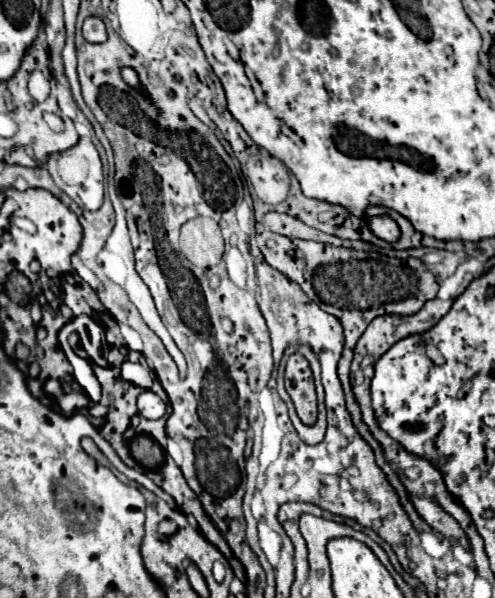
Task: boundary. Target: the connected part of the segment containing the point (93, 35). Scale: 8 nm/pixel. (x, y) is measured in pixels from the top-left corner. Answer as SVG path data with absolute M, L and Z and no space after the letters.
M88 16L84 20L82 34L84 34L84 38L90 43L103 43L107 40L106 24L100 18L96 18L96 16Z

